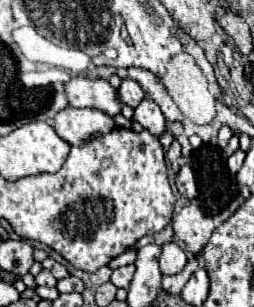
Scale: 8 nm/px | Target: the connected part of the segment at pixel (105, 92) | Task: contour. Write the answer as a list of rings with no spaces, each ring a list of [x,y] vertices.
[[[74,75],[64,85],[70,107],[92,107],[108,113],[110,117],[120,113],[118,91],[106,79],[90,79],[82,75]]]

